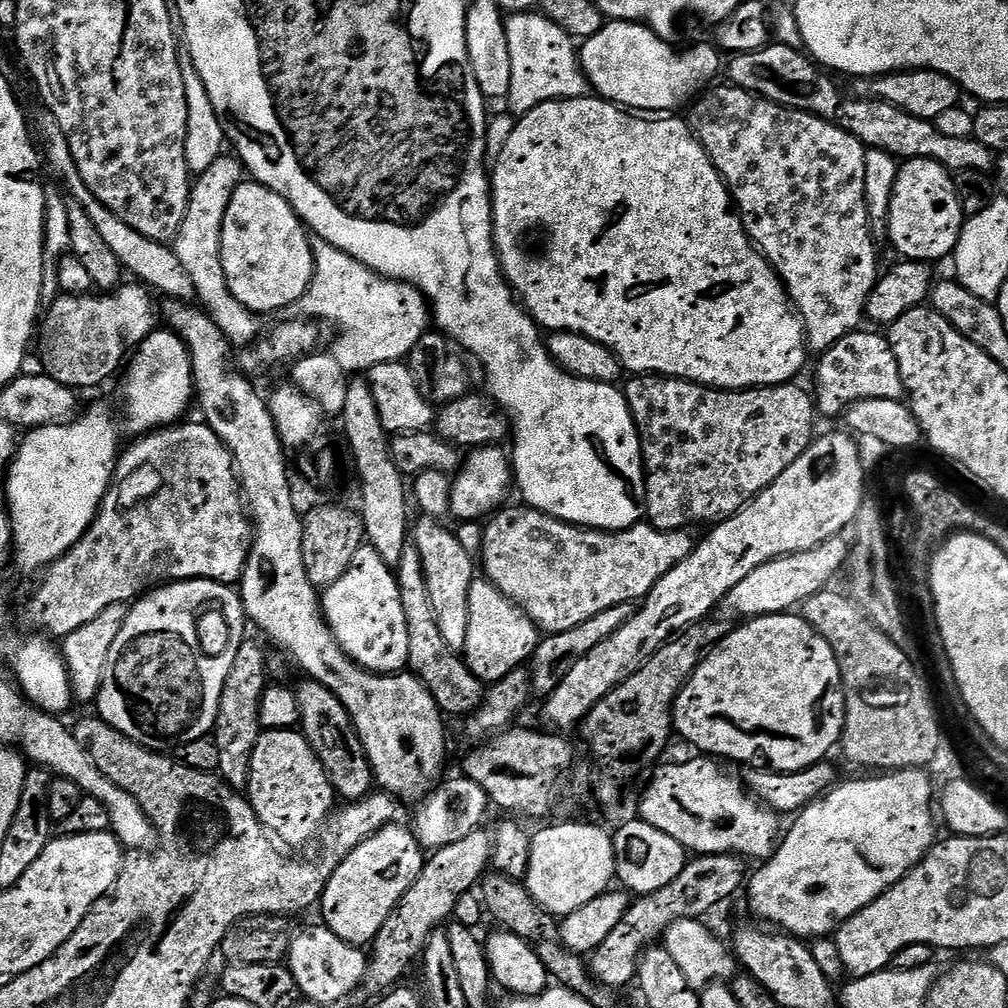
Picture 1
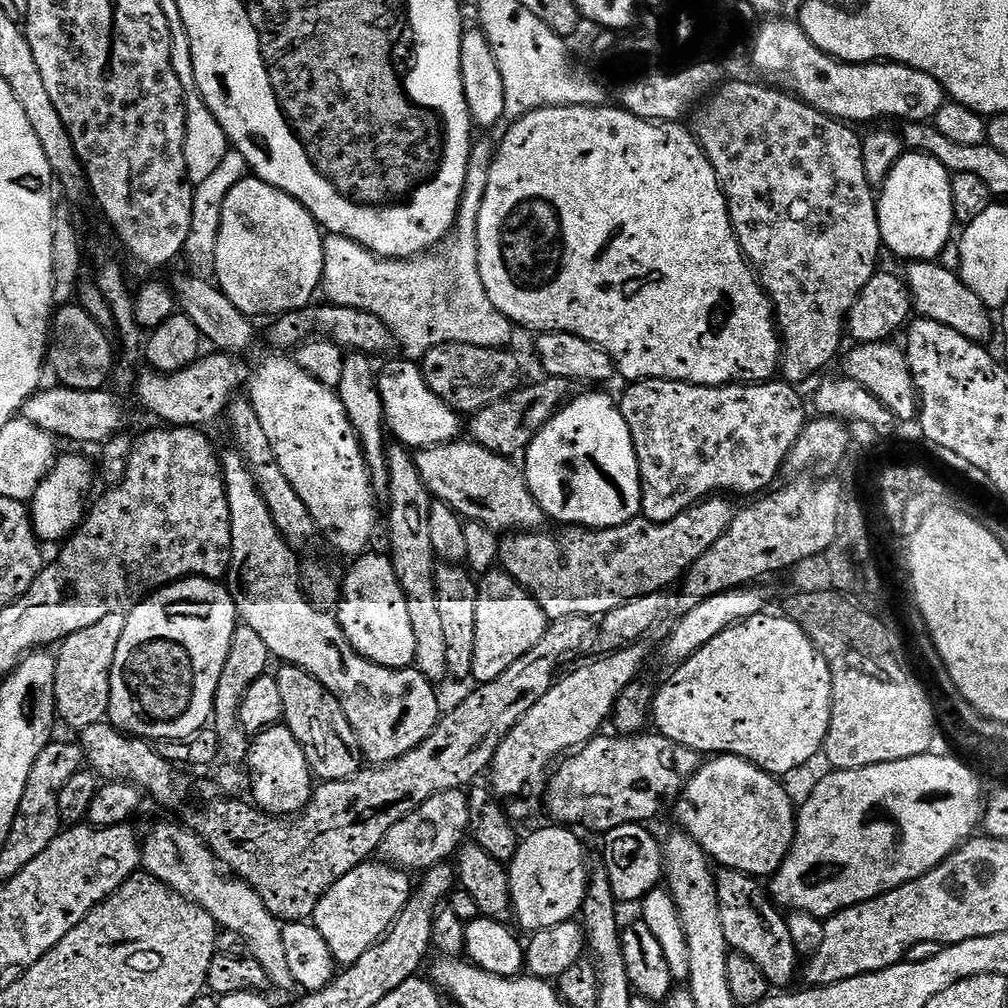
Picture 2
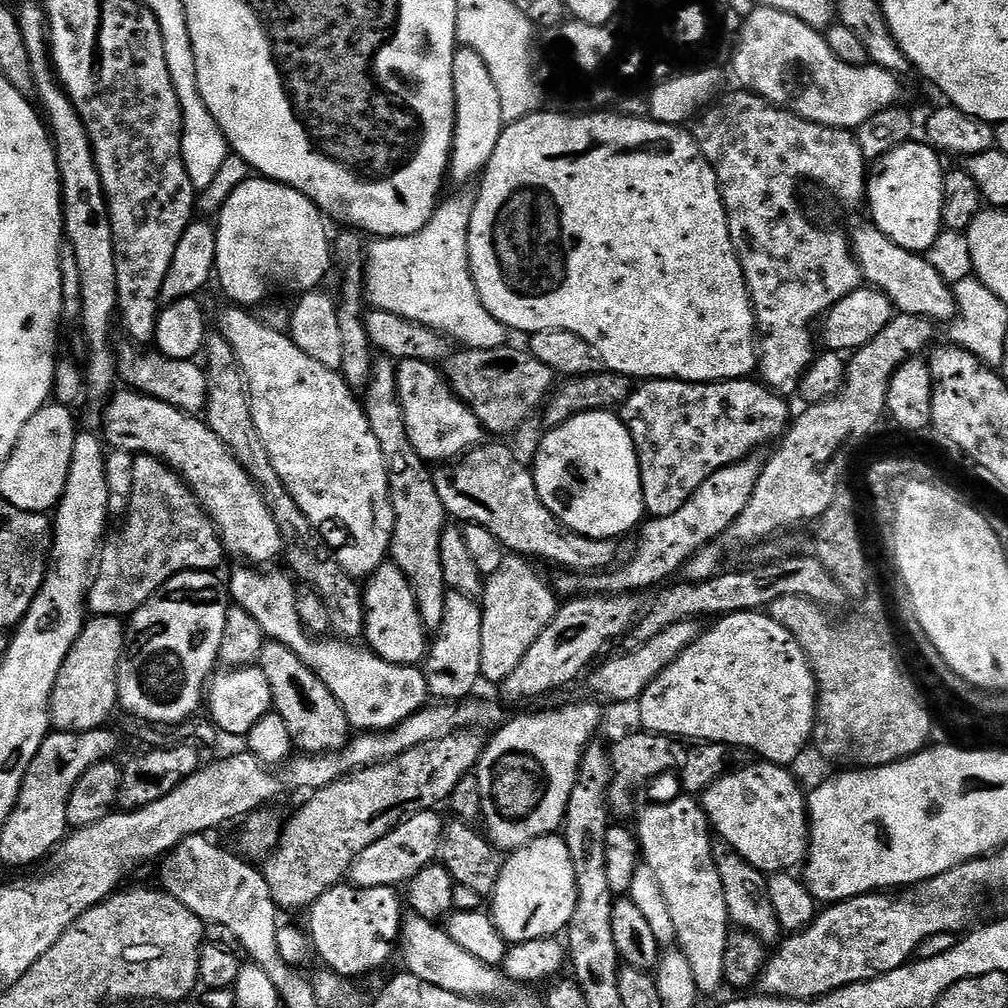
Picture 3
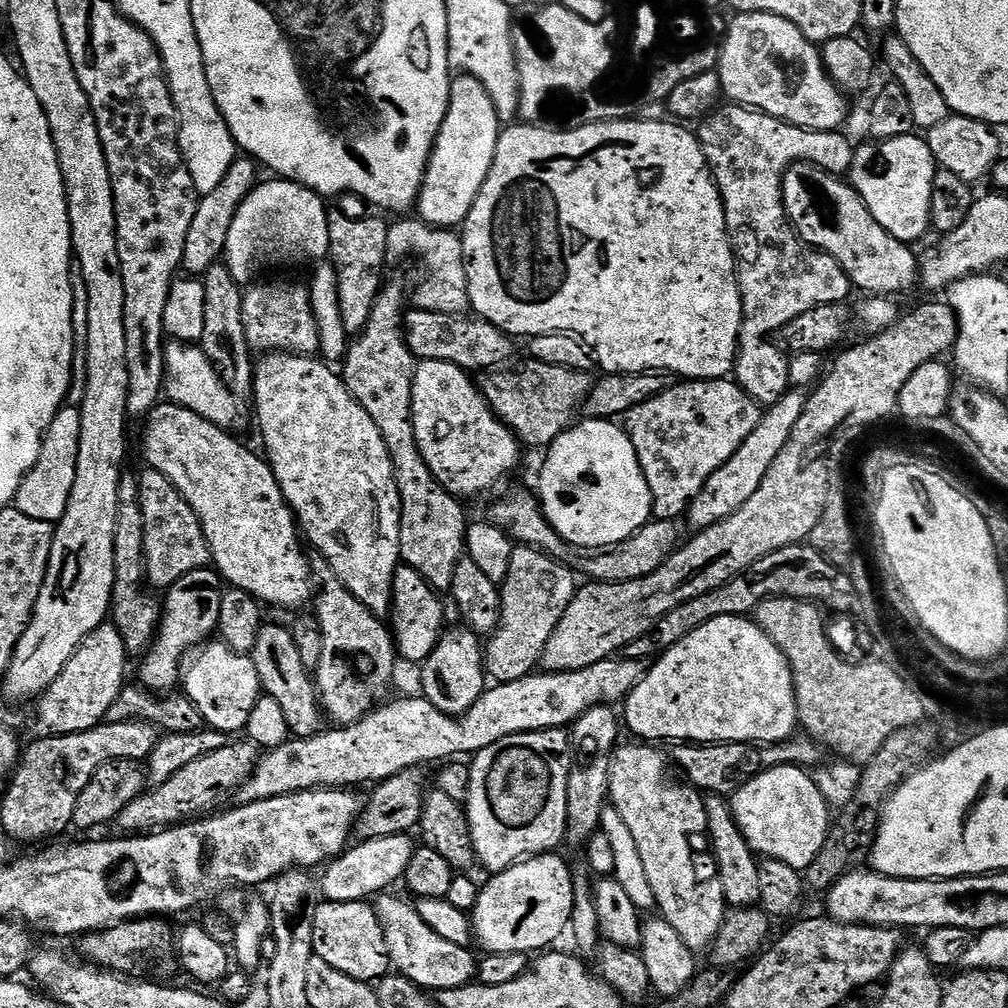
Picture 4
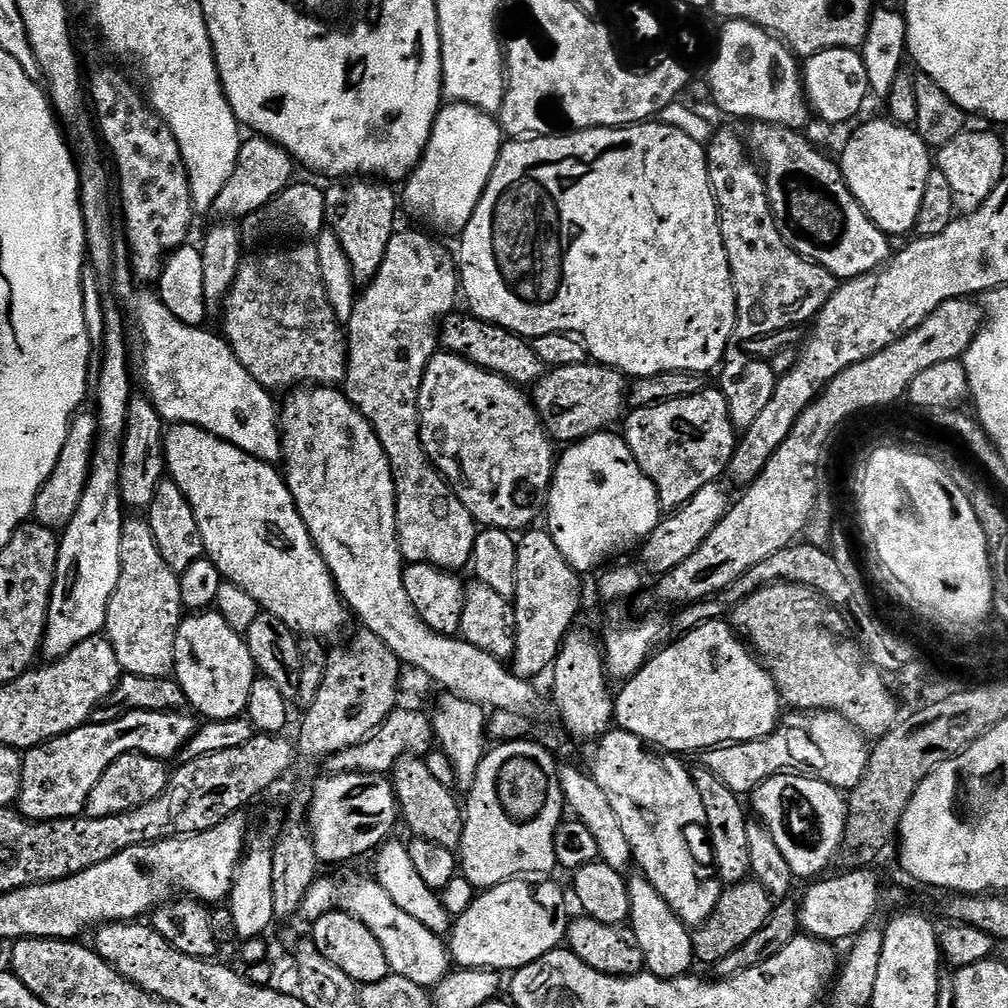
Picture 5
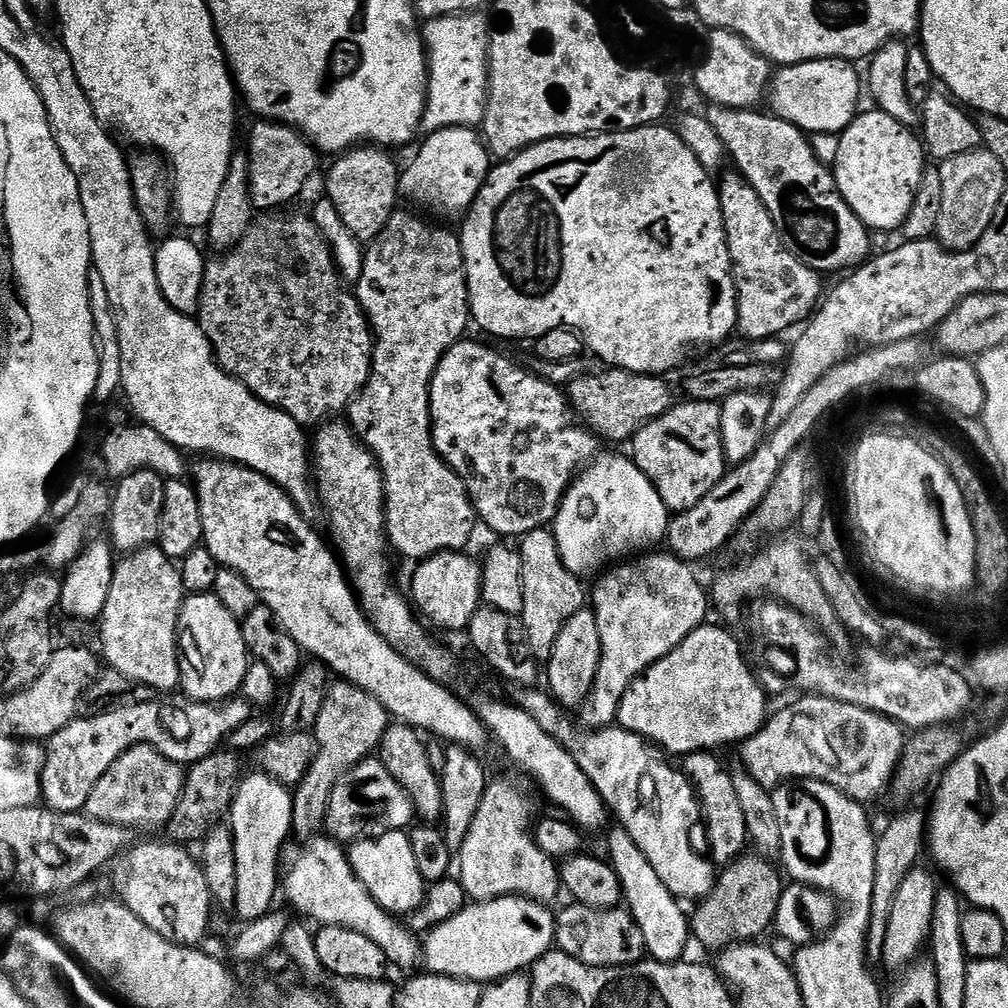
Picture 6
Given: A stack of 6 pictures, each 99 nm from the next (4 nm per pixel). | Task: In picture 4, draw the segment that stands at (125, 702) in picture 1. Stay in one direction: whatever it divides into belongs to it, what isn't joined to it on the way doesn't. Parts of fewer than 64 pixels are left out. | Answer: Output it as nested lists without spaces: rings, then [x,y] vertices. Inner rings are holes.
[[[211,567],[199,568],[186,574],[171,588],[167,589],[162,600],[160,626],[156,629],[156,639],[151,648],[143,653],[140,664],[139,683],[149,692],[168,694],[181,683],[182,669],[185,667],[184,655],[191,653],[197,646],[203,645],[208,636],[218,629],[218,609],[222,606],[222,577]],[[208,636],[208,637],[207,637]],[[196,644],[196,645],[195,645]],[[193,647],[193,648],[192,648]],[[192,648],[192,649],[191,649]],[[181,667],[181,668],[180,668]]]

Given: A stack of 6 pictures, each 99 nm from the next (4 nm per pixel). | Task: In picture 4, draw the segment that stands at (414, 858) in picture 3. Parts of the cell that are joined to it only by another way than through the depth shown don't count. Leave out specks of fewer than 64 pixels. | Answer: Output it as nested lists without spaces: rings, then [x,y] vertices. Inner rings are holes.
[[[404,833],[383,836],[382,839],[363,840],[355,843],[356,846],[351,845],[325,867],[326,872],[320,878],[321,895],[327,901],[367,901],[372,898],[372,894],[387,891],[388,886],[403,879],[415,856],[416,842],[412,838]]]

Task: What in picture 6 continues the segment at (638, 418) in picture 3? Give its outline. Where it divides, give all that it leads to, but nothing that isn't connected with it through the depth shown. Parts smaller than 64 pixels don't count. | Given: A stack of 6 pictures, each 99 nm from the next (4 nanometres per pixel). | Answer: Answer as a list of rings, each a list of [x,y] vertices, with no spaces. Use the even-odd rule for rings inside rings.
[[[685,399],[683,403],[673,403],[672,409],[666,414],[641,426],[630,441],[631,459],[635,460],[642,474],[646,474],[654,490],[658,490],[662,502],[672,514],[690,510],[690,506],[698,506],[698,502],[706,498],[710,490],[714,490],[714,486],[723,478],[726,471],[724,443],[722,442],[722,414],[719,404],[690,399]]]

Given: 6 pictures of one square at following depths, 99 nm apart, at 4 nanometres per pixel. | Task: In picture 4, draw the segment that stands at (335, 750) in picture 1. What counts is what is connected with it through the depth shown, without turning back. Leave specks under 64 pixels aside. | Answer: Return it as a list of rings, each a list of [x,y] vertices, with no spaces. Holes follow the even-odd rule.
[[[265,622],[262,630],[258,630],[258,642],[254,642],[251,652],[254,670],[258,670],[258,678],[263,695],[274,698],[286,718],[286,726],[293,737],[316,736],[326,724],[326,713],[320,702],[320,693],[316,691],[313,673],[302,662],[298,654],[298,646],[294,646],[291,627]]]

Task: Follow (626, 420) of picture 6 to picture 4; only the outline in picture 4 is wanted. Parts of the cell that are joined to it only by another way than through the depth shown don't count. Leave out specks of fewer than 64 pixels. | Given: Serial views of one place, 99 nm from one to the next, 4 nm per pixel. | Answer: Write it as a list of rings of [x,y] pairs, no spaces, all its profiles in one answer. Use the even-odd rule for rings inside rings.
[[[525,359],[524,368],[515,372],[512,366],[489,371],[481,375],[478,387],[484,393],[492,411],[516,433],[521,445],[547,449],[577,419],[576,411],[592,392],[593,377],[588,372],[576,372],[572,368],[550,366],[541,360]]]

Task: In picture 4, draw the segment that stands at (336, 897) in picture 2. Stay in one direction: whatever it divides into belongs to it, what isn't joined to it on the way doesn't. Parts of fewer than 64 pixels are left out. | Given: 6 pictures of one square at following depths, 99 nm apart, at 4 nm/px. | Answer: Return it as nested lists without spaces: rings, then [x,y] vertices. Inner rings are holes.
[[[327,901],[314,914],[314,955],[330,962],[334,970],[350,974],[365,982],[379,982],[389,975],[388,939],[380,916],[371,903],[360,901]]]

